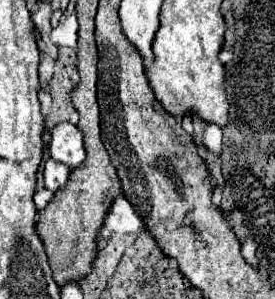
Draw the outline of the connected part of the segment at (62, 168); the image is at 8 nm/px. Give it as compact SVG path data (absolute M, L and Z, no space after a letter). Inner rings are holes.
M49 159L49 161L45 163L45 171L43 171L45 187L47 187L49 191L57 193L59 189L63 189L63 187L67 185L67 181L69 181L69 173L71 173L71 169L69 169L67 165Z

